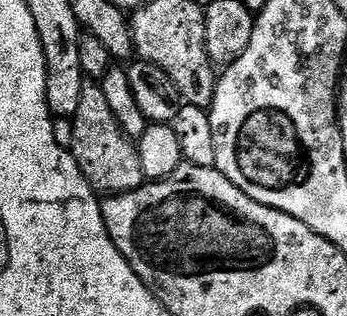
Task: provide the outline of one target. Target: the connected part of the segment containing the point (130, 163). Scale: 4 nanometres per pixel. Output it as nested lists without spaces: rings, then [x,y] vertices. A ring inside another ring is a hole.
[[[84,85],[81,101],[77,104],[77,112],[71,122],[73,142],[70,151],[92,188],[100,195],[114,196],[133,192],[143,186],[145,179],[141,172],[138,145],[132,138],[125,136],[121,124],[117,124],[117,116],[113,116],[105,100],[102,85]]]

